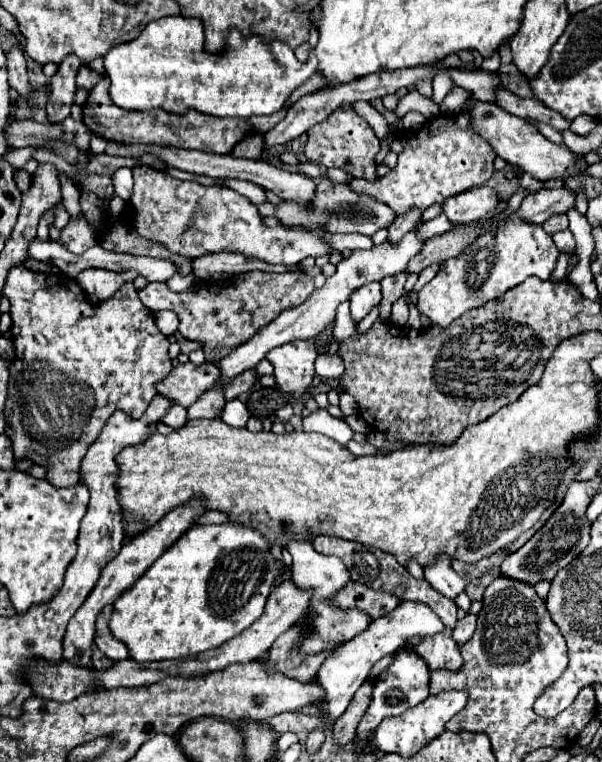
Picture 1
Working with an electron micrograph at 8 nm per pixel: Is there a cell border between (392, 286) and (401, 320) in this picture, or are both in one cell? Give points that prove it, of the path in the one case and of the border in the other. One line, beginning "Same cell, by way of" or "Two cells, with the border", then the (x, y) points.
Two cells, with the border (389, 321), (391, 317), (393, 304), (395, 304), (395, 302), (398, 302), (401, 298), (404, 298)

